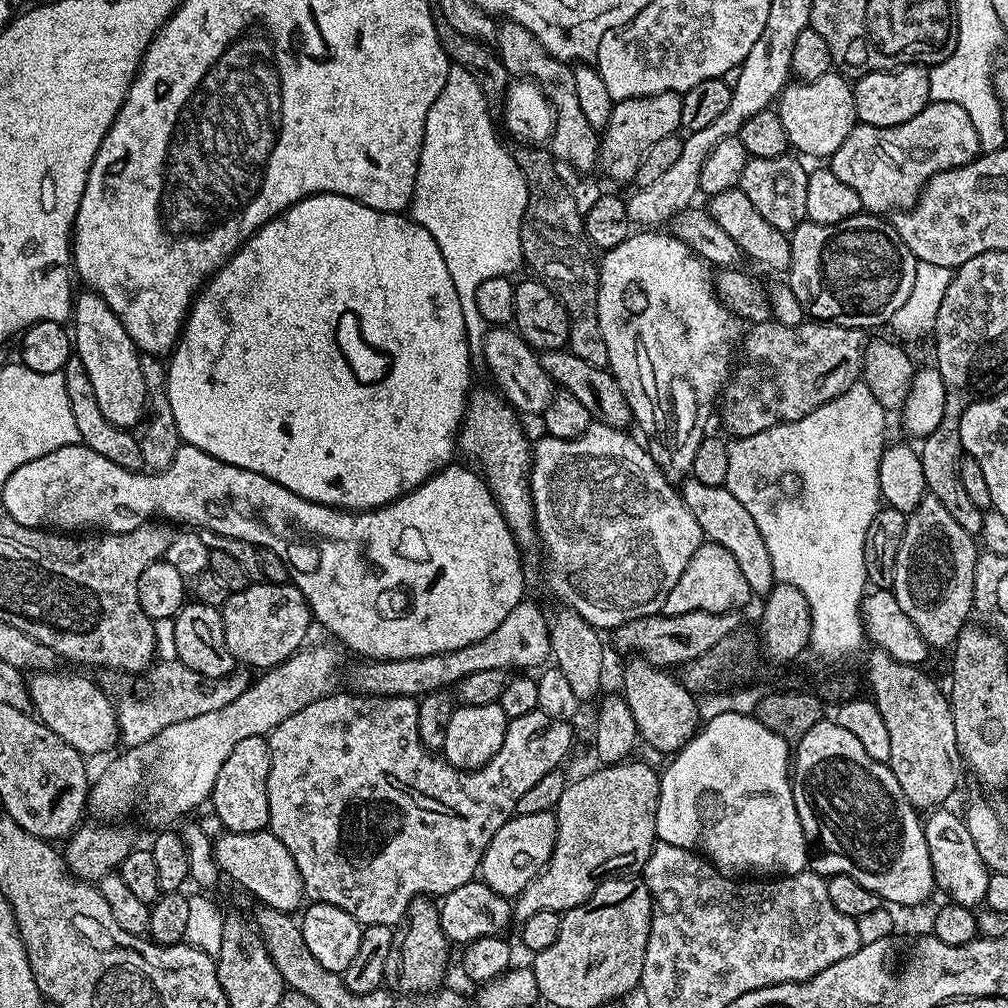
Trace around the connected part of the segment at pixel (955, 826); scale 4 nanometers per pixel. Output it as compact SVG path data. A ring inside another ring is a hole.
M941 806L927 813L923 826L936 888L944 891L948 895L945 897L953 904L970 909L983 905L990 873L986 862L982 862L978 849L974 847L974 841L970 839L970 830L966 830L963 815L956 813L955 816L948 806Z

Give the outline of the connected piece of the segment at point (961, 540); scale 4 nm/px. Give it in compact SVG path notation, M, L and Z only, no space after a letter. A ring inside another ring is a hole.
M931 494L921 498L920 505L913 512L907 513L906 530L902 534L902 546L898 546L898 562L894 566L894 582L890 589L898 598L898 606L902 606L906 618L918 626L918 634L933 649L944 648L956 643L956 635L969 623L969 616L973 613L972 591L974 590L974 570L978 544L973 536L934 498Z

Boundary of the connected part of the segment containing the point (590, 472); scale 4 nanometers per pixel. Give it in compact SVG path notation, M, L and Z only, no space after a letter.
M593 422L580 436L567 440L566 438L554 438L547 434L541 435L540 441L532 444L532 471L528 474L528 485L532 491L532 506L536 519L536 534L539 547L544 547L544 556L548 559L548 584L552 587L554 595L567 607L573 608L581 618L590 622L597 630L615 630L630 622L634 618L643 616L655 616L663 613L666 594L674 590L674 582L682 578L682 570L686 570L686 562L694 558L694 550L702 542L702 533L698 522L694 522L694 514L686 506L686 502L680 497L679 491L674 487L673 481L664 477L664 471L654 462L647 447L641 445L632 436L627 436L627 431L619 428L611 428L599 422Z

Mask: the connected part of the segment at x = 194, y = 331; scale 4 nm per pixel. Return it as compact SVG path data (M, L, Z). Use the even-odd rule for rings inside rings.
M317 192L265 222L213 276L208 277L188 310L188 319L176 347L167 357L166 387L174 426L178 426L183 443L198 446L198 450L227 464L254 470L254 474L262 474L278 482L278 486L286 486L286 490L304 500L331 508L367 510L380 508L406 492L413 492L435 472L453 463L452 451L455 453L458 448L460 424L474 384L472 363L474 357L468 351L466 322L462 322L458 290L454 290L450 270L446 270L438 242L430 238L430 230L399 212L379 212L354 198Z

